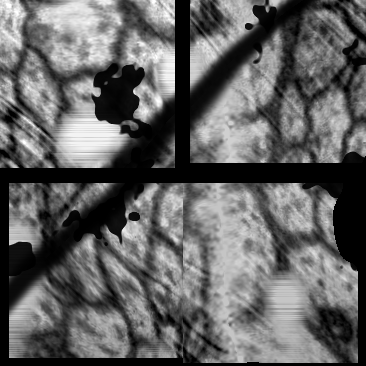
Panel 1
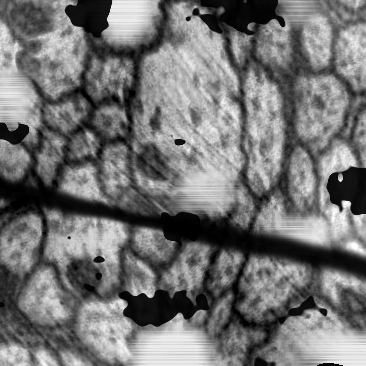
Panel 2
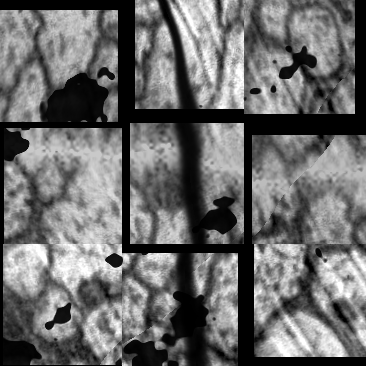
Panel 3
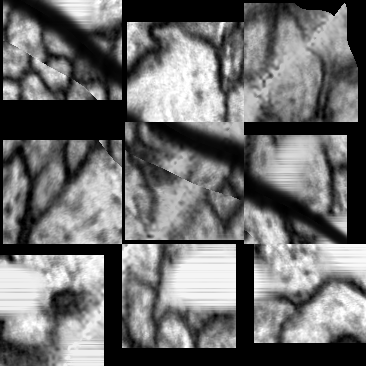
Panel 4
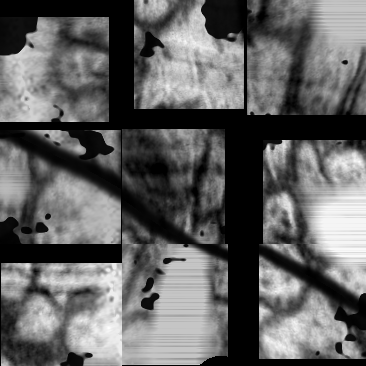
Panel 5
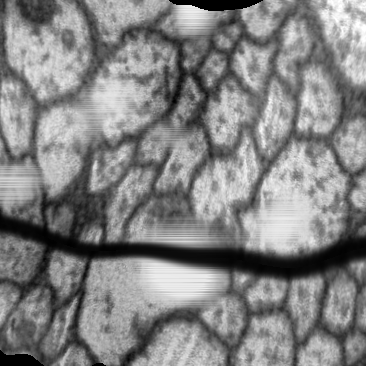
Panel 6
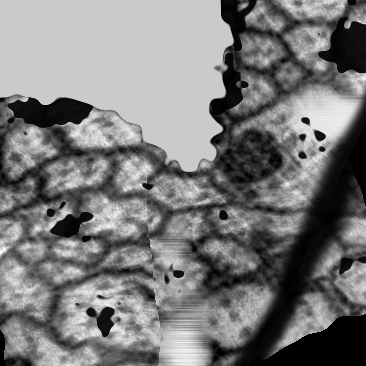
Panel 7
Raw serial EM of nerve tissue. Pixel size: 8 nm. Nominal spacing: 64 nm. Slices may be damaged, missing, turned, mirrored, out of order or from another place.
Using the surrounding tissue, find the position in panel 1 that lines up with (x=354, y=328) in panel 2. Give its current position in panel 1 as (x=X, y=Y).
(x=332, y=349)

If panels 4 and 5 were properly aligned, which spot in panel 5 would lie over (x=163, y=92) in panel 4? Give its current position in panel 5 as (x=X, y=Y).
(x=188, y=45)

